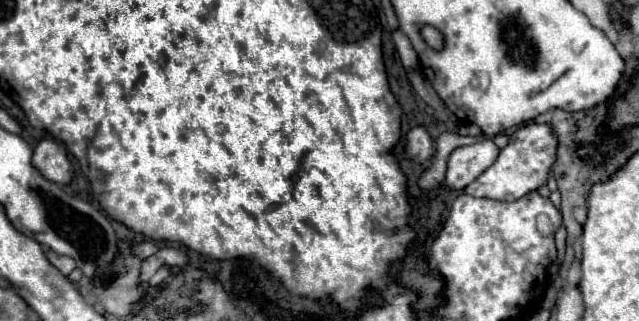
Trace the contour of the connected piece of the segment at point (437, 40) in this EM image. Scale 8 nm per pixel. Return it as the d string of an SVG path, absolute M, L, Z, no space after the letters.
M423 26L421 28L421 36L423 36L423 40L431 46L431 48L443 48L443 34L437 30L437 28L433 28L433 26Z

